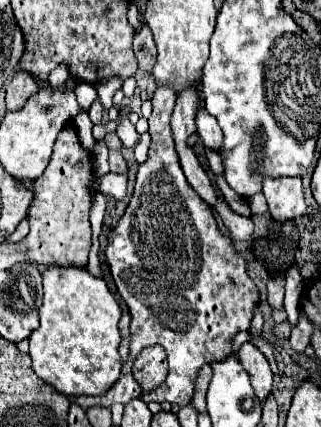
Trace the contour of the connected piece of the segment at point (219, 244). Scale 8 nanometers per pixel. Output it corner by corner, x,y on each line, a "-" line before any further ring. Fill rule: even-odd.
159,84
155,94
153,94
153,114
149,118
149,134
151,134
151,148
149,148
149,158
145,164
139,166
137,172
137,182
135,182
135,192
133,198
121,216
119,224
113,228
109,236
109,246
105,250
105,258
111,270
111,276
117,284
117,292
121,298
127,302
129,312
131,312
131,352
129,360
123,364
121,378
111,386
107,394
101,396
77,396
73,398
75,404
79,404
83,410
91,406
111,406
115,402
127,404
131,398
141,396
145,402
171,402
185,406
191,402
193,396
193,386
197,372
203,364
215,362
221,358
227,358
231,354
231,338
241,332
249,330
251,318
253,318
253,308
255,302
259,300
259,292
255,282
247,276
245,272
245,262
243,258
235,252
233,244
229,238
225,238
217,222
213,218
211,206
199,198
185,180
185,174
179,166
179,158
175,152
175,142
171,136
171,114
175,106
175,90
173,86
163,86
-
161,344
167,352
169,360
169,374
167,380
151,390
145,392
139,382
131,374
131,366
139,352
147,346

